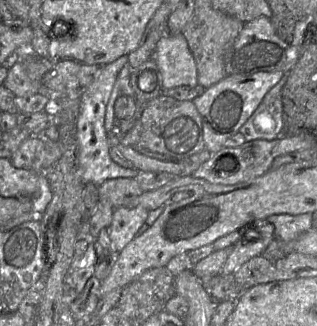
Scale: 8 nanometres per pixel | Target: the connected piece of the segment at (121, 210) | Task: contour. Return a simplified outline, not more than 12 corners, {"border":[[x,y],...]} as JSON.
{"border":[[117,207],[110,239],[121,252],[146,222],[143,207]]}

